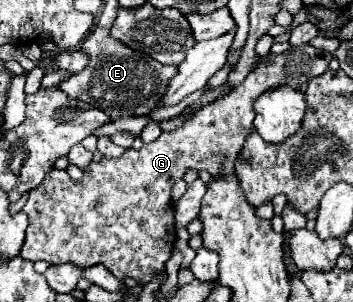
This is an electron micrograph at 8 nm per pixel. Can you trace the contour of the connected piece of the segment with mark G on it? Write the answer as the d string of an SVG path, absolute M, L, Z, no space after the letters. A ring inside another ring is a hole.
M304 43L300 47L290 47L284 53L268 53L258 59L256 69L248 73L248 77L234 87L228 95L220 97L218 101L202 107L192 119L188 119L182 127L170 133L162 133L156 141L144 145L142 149L126 149L126 153L118 159L102 159L100 163L90 163L84 169L82 181L72 181L66 171L52 169L44 183L30 191L30 197L24 205L24 213L28 215L28 229L26 241L20 249L20 257L28 261L48 261L50 265L58 263L76 263L80 267L90 267L102 263L114 277L118 279L138 279L146 285L156 273L164 273L164 263L172 255L176 227L174 227L174 209L170 203L172 185L184 177L186 169L206 169L212 175L230 175L234 167L234 159L244 143L248 131L252 131L252 99L256 95L270 91L274 87L290 85L292 89L304 89L306 83L328 71L328 63L332 60L332 53L312 47Z

